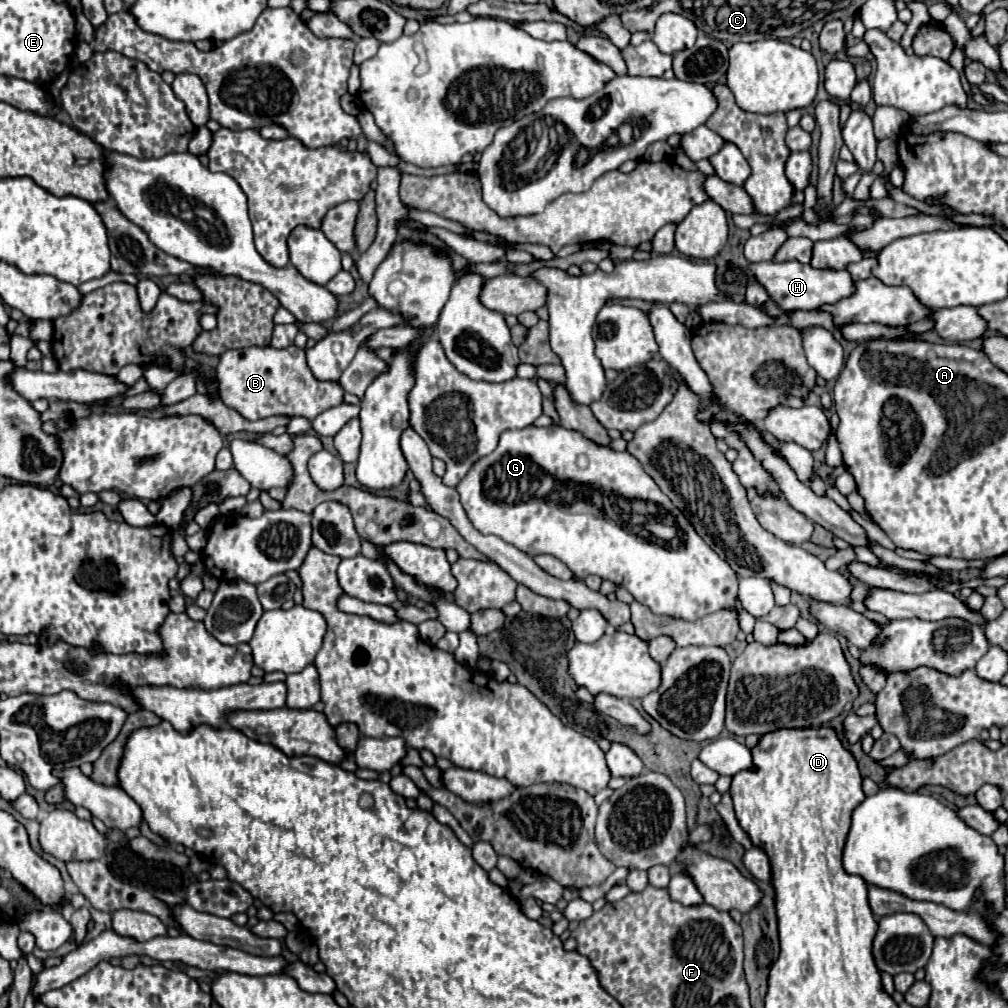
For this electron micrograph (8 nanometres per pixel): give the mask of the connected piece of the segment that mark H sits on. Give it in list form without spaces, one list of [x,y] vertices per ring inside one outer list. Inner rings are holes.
[[[798,261],[786,263],[750,263],[748,275],[756,277],[760,285],[766,287],[770,297],[776,297],[784,309],[818,309],[822,305],[834,305],[840,299],[852,297],[856,293],[856,285],[848,271],[834,271],[834,269],[812,269],[810,265],[800,265]]]

